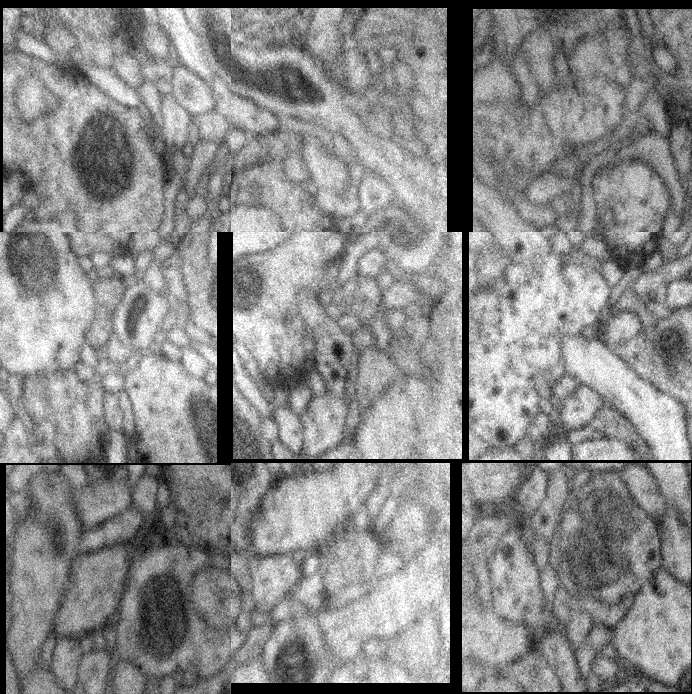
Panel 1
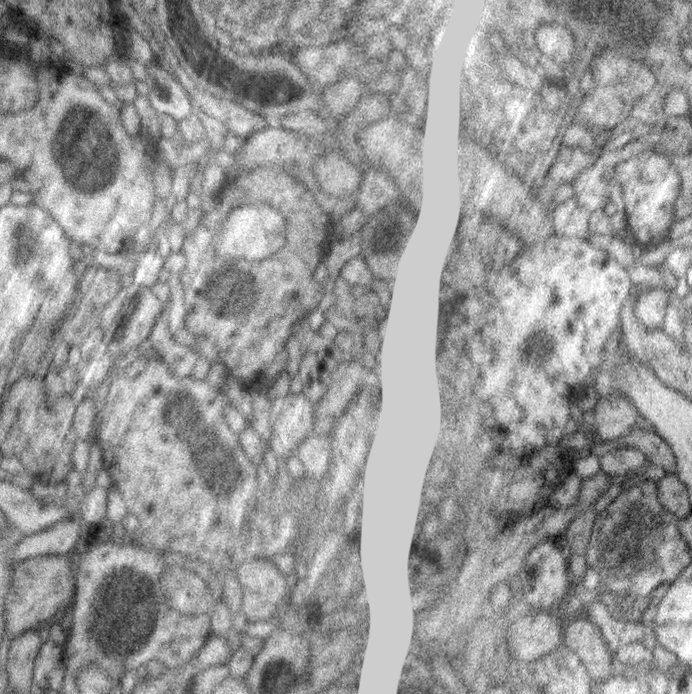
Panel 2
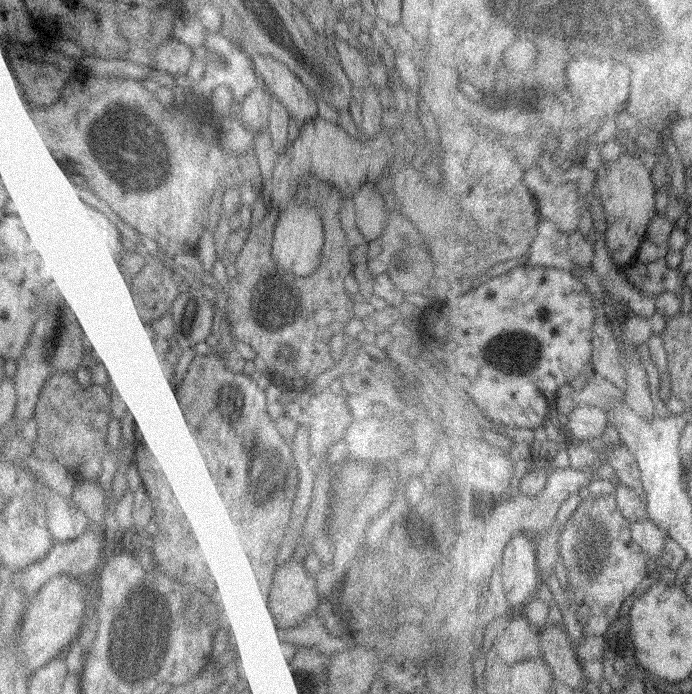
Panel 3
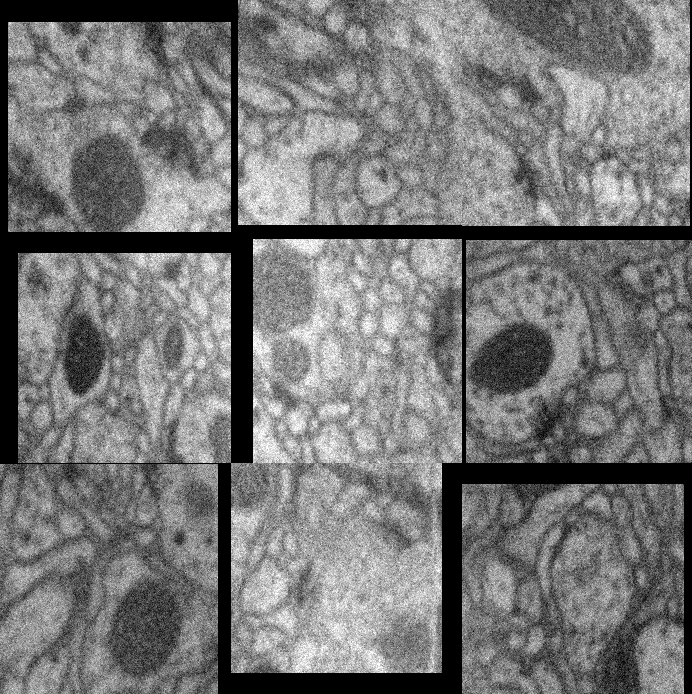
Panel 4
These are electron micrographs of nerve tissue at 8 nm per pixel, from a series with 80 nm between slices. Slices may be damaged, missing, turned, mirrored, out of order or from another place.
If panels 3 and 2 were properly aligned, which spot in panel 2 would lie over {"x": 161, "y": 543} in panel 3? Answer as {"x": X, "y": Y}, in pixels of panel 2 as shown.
{"x": 143, "y": 534}

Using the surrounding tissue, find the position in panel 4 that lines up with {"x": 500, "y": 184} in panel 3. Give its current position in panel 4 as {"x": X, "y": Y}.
{"x": 501, "y": 157}

